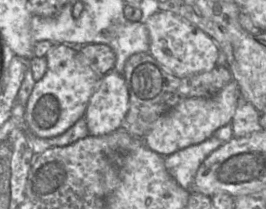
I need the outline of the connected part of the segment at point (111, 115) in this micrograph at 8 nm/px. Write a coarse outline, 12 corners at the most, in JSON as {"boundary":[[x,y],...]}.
{"boundary":[[103,75],[90,97],[89,135],[121,127],[129,108],[123,75]]}

